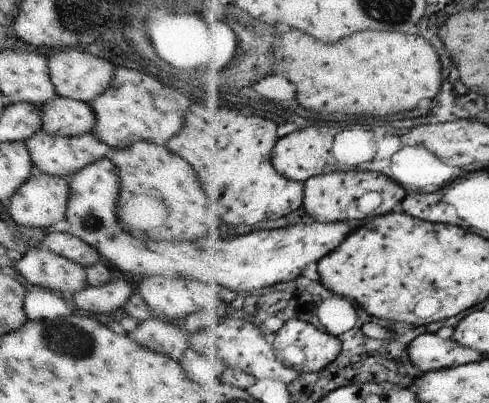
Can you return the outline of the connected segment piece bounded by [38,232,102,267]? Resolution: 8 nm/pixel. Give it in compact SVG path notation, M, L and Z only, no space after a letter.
M48 233L38 247L89 267L102 260L99 252L70 233Z

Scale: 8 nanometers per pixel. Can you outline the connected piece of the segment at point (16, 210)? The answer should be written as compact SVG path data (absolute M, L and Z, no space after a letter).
M41 174L30 175L8 199L8 216L18 224L28 228L46 228L65 218L68 197L70 196L69 180L56 176Z

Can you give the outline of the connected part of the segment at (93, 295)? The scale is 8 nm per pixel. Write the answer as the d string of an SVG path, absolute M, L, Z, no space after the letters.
M117 274L116 278L103 285L84 287L70 297L74 306L94 314L112 314L120 310L133 295L130 285Z

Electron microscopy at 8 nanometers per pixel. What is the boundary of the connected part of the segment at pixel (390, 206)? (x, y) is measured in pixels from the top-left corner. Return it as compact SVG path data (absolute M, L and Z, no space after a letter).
M336 171L312 177L306 186L303 206L310 216L323 223L350 222L356 219L365 222L370 216L374 218L392 212L409 195L407 187L377 171Z

